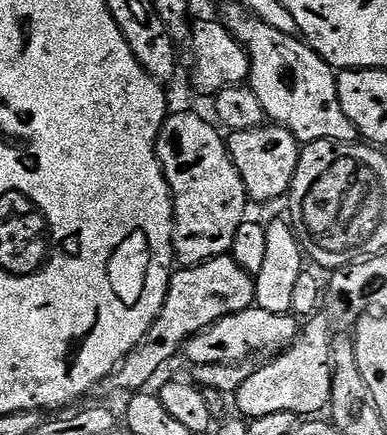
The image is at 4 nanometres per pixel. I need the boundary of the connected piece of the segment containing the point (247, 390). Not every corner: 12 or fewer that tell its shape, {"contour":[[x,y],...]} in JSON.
{"contour":[[331,325],[252,368],[233,395],[244,418],[331,404]]}

